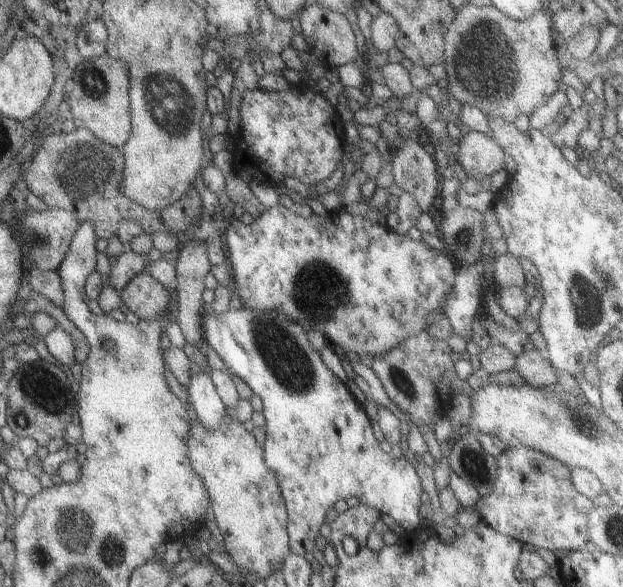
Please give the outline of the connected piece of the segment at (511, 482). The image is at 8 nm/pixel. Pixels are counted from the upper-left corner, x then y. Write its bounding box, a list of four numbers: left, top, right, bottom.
[473,444,593,552]

